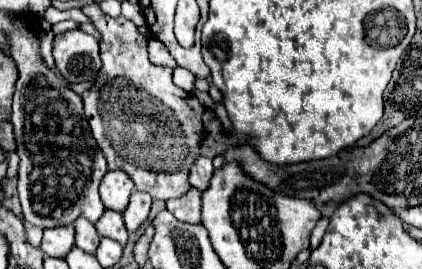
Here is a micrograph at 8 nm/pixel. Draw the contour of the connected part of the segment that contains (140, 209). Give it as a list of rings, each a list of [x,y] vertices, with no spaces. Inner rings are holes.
[[[138,190],[132,192],[130,204],[128,204],[128,208],[122,212],[124,224],[126,224],[128,232],[134,232],[134,230],[148,218],[150,204],[152,204],[152,198],[150,198],[146,192],[138,192]]]

